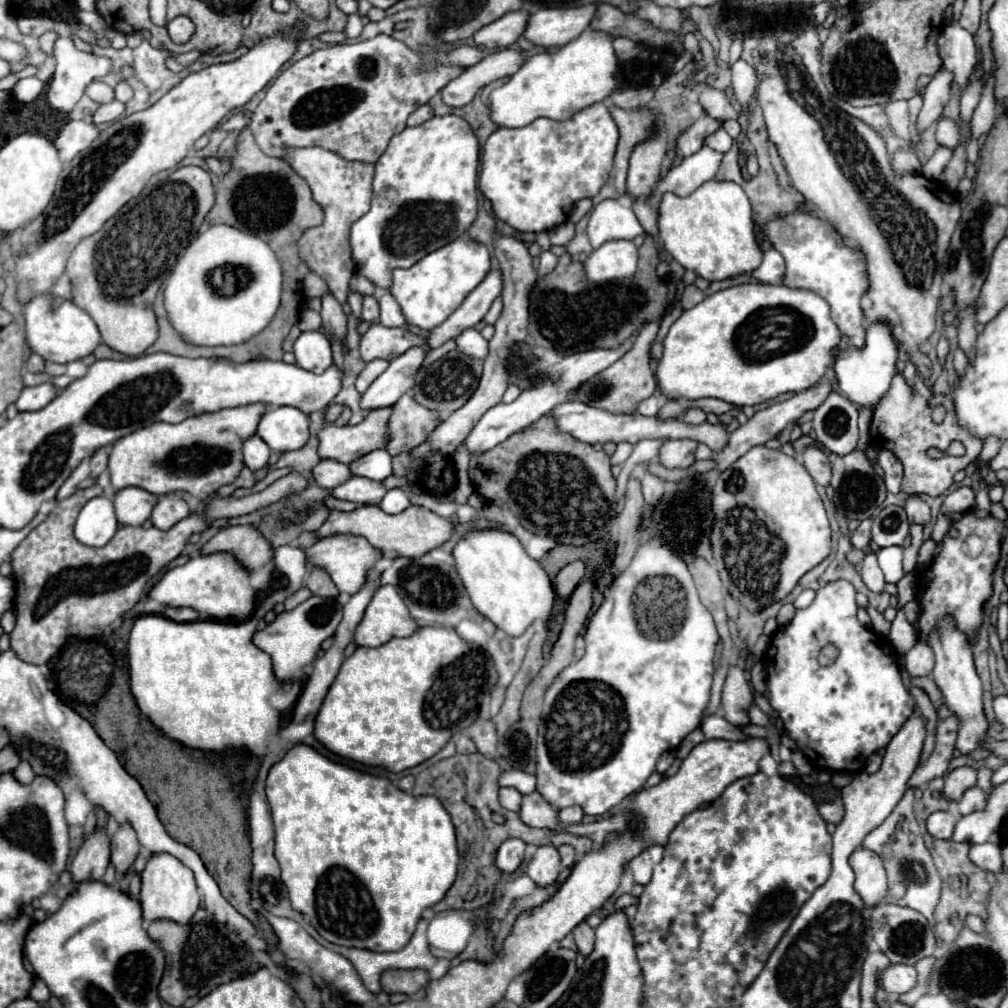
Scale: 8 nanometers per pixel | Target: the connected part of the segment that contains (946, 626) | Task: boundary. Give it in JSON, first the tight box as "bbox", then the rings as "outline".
{"bbox":[928,616,988,756],"outline":[[[946,616],[932,630],[928,644],[936,654],[936,666],[932,670],[934,682],[944,696],[944,704],[948,706],[952,716],[956,716],[960,722],[956,748],[966,756],[966,754],[982,748],[982,742],[984,742],[986,732],[988,732],[988,720],[984,716],[984,706],[982,706],[982,684],[980,684],[980,678],[978,678],[974,662],[972,662],[972,646],[968,644],[966,634],[962,634],[954,626],[950,616]]]}

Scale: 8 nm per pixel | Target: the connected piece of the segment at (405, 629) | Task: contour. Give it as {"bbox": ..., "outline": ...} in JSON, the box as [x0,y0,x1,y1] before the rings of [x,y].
{"bbox":[354,586,418,646],"outline":[[[380,586],[356,628],[354,642],[358,646],[382,646],[396,636],[412,636],[416,630],[418,624],[394,586]]]}

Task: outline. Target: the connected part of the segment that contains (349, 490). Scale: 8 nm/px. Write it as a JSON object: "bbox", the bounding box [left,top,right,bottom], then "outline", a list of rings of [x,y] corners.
{"bbox":[332,476,410,504],"outline":[[[352,476],[348,482],[334,488],[332,496],[338,500],[350,500],[356,504],[380,504],[388,490],[406,486],[410,486],[410,484],[405,477],[388,476],[386,480],[376,482],[370,478]]]}

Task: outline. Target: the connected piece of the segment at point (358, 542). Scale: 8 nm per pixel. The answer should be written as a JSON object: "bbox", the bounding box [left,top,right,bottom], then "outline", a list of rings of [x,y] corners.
{"bbox":[306,534,382,594],"outline":[[[334,534],[328,538],[318,540],[312,548],[306,550],[308,560],[314,566],[322,566],[324,570],[328,570],[328,574],[332,576],[334,584],[338,586],[340,592],[346,594],[356,594],[368,578],[368,572],[372,568],[376,568],[378,560],[382,558],[382,552],[378,548],[374,548],[364,536],[352,536],[352,534]]]}

